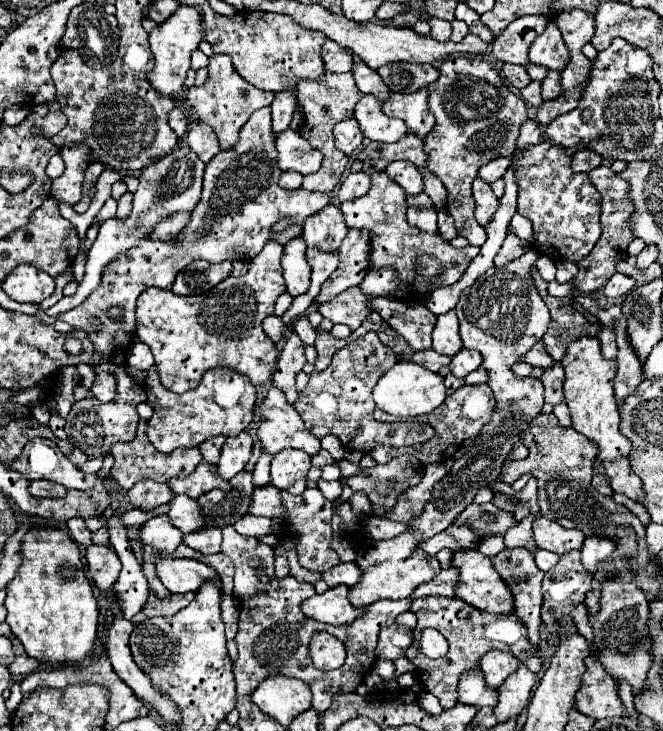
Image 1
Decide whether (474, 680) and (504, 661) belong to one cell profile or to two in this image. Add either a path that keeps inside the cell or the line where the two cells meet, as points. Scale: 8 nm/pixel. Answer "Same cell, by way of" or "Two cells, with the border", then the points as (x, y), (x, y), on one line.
Two cells, with the border (480, 669), (483, 671), (483, 674), (485, 675), (486, 683), (491, 688), (498, 689)

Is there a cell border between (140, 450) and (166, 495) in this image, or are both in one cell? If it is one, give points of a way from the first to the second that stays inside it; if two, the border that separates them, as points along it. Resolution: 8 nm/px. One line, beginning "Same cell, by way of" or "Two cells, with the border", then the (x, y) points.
Two cells, with the border (127, 491), (129, 491), (137, 482), (143, 480), (151, 479), (156, 481), (169, 481)

